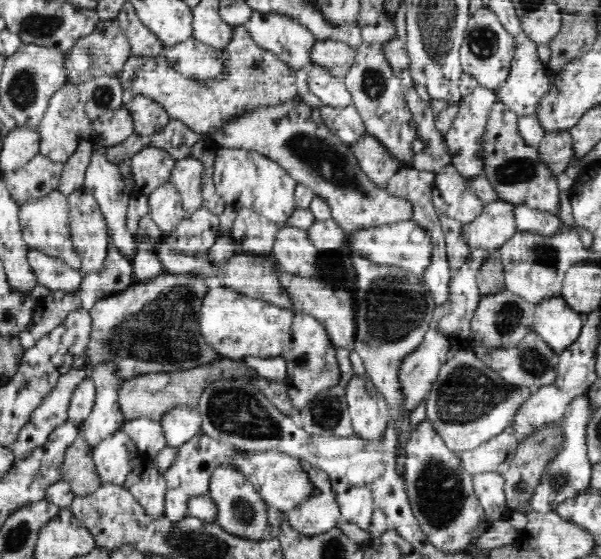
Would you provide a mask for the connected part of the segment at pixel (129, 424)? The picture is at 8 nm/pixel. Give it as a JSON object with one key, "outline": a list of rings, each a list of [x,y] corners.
{"outline":[[[148,417],[127,420],[122,431],[129,436],[142,456],[154,458],[168,446],[161,421],[152,421]]]}

